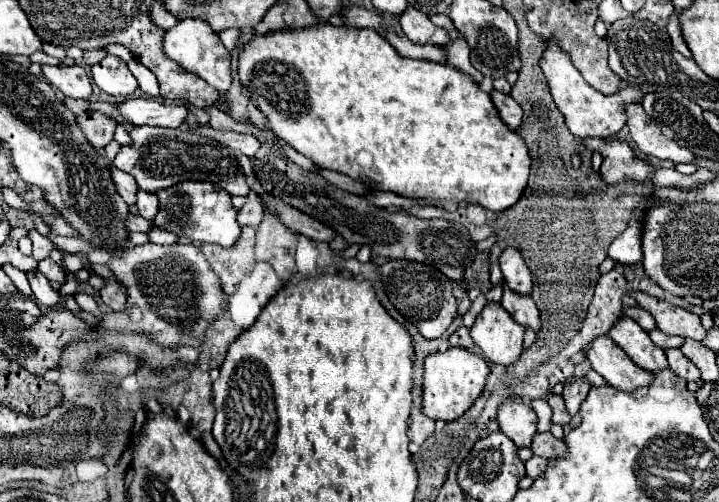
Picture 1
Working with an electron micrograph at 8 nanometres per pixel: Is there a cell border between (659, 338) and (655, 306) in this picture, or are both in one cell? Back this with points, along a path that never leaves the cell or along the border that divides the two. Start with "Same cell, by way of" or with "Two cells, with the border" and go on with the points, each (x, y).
Two cells, with the border (657, 327), (662, 332), (664, 332), (664, 334), (669, 334), (670, 336), (681, 336), (685, 339)

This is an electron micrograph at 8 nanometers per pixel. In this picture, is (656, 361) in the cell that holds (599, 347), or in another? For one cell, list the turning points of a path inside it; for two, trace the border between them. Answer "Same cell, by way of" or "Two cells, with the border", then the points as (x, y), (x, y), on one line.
Two cells, with the border (609, 335), (626, 352), (636, 366), (640, 366), (641, 369), (653, 373)

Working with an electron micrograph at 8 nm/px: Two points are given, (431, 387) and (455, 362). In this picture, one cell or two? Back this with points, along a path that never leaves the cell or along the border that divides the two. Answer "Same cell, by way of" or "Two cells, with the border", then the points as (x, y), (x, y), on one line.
Same cell, by way of (438, 370)

